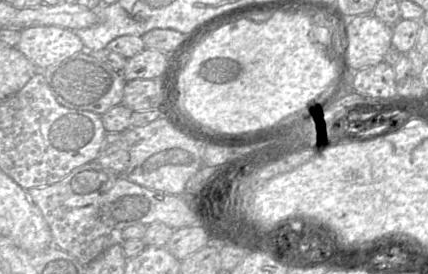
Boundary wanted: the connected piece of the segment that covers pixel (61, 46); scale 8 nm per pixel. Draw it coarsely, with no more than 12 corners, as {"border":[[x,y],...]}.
{"border":[[21,30],[16,48],[43,71],[81,52],[73,30]]}

